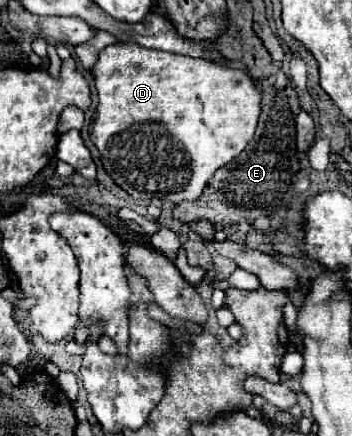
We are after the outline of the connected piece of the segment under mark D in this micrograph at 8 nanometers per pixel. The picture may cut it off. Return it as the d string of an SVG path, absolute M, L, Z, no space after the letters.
M113 43L99 53L91 75L99 93L91 139L101 153L105 171L137 201L155 197L171 203L199 199L209 177L235 159L255 133L261 99L245 71L227 69L209 59L147 49L137 43Z

